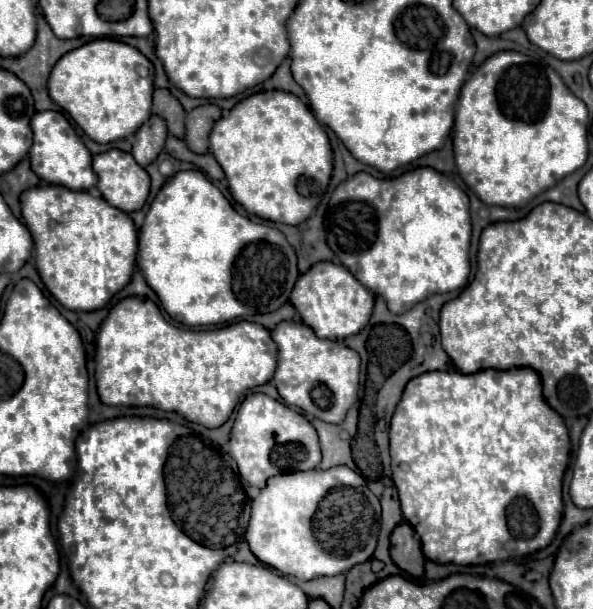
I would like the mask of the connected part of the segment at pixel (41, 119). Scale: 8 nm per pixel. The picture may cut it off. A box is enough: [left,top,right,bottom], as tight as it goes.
[29,112,97,190]

